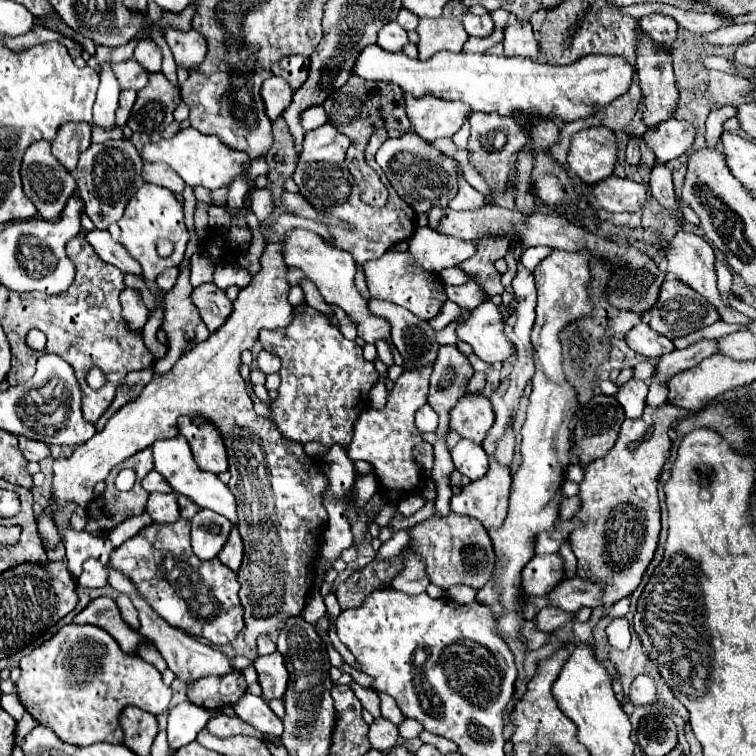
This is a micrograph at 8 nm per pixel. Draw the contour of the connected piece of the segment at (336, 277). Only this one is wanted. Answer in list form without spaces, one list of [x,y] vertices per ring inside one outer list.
[[[291,228],[289,232],[285,232],[285,238],[281,240],[283,244],[283,258],[285,258],[285,264],[289,268],[299,268],[321,292],[321,296],[325,298],[325,302],[329,304],[337,304],[341,306],[349,318],[353,320],[355,328],[357,328],[357,334],[365,340],[365,342],[377,342],[377,340],[385,340],[389,336],[389,322],[385,318],[377,318],[377,316],[371,316],[369,310],[367,310],[367,300],[363,300],[353,284],[353,278],[355,278],[355,262],[353,262],[353,256],[345,250],[335,250],[333,246],[329,246],[319,234],[315,232],[309,232],[305,228]]]

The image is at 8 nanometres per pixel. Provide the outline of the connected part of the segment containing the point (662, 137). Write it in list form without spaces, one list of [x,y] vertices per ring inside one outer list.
[[[665,120],[657,128],[651,128],[643,134],[643,140],[649,150],[653,150],[657,162],[669,162],[693,144],[695,128],[685,120]]]

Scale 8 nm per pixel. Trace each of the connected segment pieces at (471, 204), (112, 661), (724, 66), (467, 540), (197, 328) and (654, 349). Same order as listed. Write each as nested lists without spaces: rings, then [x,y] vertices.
[[[455,158],[453,159],[457,169],[459,192],[457,192],[457,196],[449,202],[449,208],[451,208],[451,210],[475,210],[475,208],[481,208],[481,204],[485,204],[483,194],[479,194],[479,192],[465,180],[458,161]]]
[[[67,624],[51,640],[35,648],[29,656],[23,656],[21,678],[15,686],[19,692],[19,700],[27,708],[27,712],[39,724],[55,730],[55,734],[63,742],[69,742],[75,746],[91,746],[98,742],[121,744],[124,734],[119,724],[119,716],[125,706],[137,706],[157,716],[165,712],[171,702],[171,688],[163,684],[161,672],[155,666],[151,666],[139,656],[123,654],[119,644],[105,630],[91,624],[87,626]]]
[[[705,56],[705,58],[701,58],[701,62],[707,64],[709,70],[721,70],[721,72],[733,72],[735,74],[735,70],[731,68],[729,60],[723,58],[723,56]]]
[[[451,512],[443,518],[427,518],[425,522],[411,528],[409,548],[417,550],[417,554],[421,554],[427,560],[427,574],[431,582],[443,590],[449,590],[457,584],[465,584],[479,590],[491,580],[495,562],[493,546],[489,542],[485,526],[469,516],[457,516]]]
[[[185,268],[185,270],[179,272],[175,286],[165,294],[165,300],[163,300],[163,304],[161,304],[163,310],[165,310],[163,330],[167,332],[167,338],[169,338],[169,350],[167,350],[167,354],[165,354],[161,360],[155,362],[155,370],[153,370],[153,372],[155,372],[157,376],[169,372],[169,370],[173,368],[173,364],[181,358],[181,354],[189,352],[189,350],[197,344],[195,334],[199,334],[199,342],[203,342],[203,340],[209,338],[209,334],[211,334],[211,332],[207,330],[207,326],[203,324],[203,320],[199,318],[199,312],[195,310],[195,306],[193,306],[193,302],[191,302],[191,290],[193,290],[193,286],[189,284],[189,274],[191,274],[191,268]]]
[[[637,324],[633,330],[625,334],[625,342],[629,344],[631,350],[647,358],[659,358],[675,348],[669,338],[657,334],[649,324]]]

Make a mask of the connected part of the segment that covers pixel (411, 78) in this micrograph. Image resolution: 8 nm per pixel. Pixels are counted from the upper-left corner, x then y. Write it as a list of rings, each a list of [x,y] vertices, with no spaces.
[[[369,44],[365,46],[353,68],[353,76],[359,76],[363,80],[385,80],[385,82],[395,82],[401,86],[405,94],[411,94],[413,98],[421,98],[427,94],[433,94],[435,98],[445,98],[445,100],[461,100],[471,106],[471,110],[479,112],[499,112],[501,116],[509,114],[543,114],[547,118],[561,118],[561,120],[577,120],[583,116],[589,116],[591,110],[599,110],[601,106],[607,106],[615,98],[627,92],[627,86],[631,84],[631,74],[633,68],[619,56],[583,56],[577,62],[569,66],[551,66],[543,62],[535,62],[529,58],[513,56],[489,56],[489,54],[449,54],[449,52],[439,52],[429,60],[411,60],[409,56],[401,54],[389,54],[381,50],[379,44]]]

